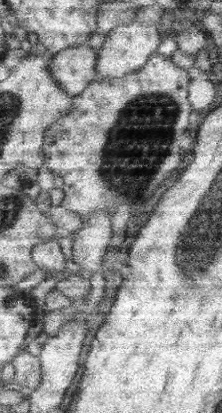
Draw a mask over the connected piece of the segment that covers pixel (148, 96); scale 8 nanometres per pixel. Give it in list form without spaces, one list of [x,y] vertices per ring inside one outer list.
[[[157,52],[139,73],[131,73],[127,75],[127,77],[107,77],[105,81],[101,81],[100,77],[81,95],[77,95],[74,98],[74,108],[69,112],[69,115],[62,117],[47,134],[45,150],[46,165],[49,166],[56,175],[63,177],[65,182],[65,198],[61,205],[75,213],[83,213],[81,217],[87,221],[87,219],[91,219],[92,214],[99,211],[100,208],[108,209],[111,214],[114,214],[119,211],[119,205],[128,204],[131,207],[131,205],[149,201],[149,199],[159,191],[159,187],[161,187],[177,169],[181,169],[181,165],[185,163],[183,151],[181,150],[181,139],[183,139],[185,131],[191,127],[191,115],[193,115],[193,110],[195,110],[190,100],[190,85],[192,81],[193,79],[191,79],[188,69],[175,63],[173,56],[167,57]]]

